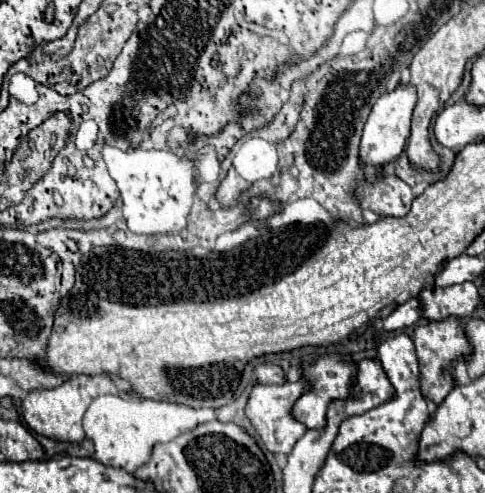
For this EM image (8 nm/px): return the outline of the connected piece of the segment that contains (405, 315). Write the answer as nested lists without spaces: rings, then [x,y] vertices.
[[[410,298],[408,302],[400,304],[388,318],[382,320],[382,328],[384,330],[398,330],[398,328],[406,328],[412,326],[414,322],[418,322],[422,318],[422,308],[418,304],[416,298]]]

